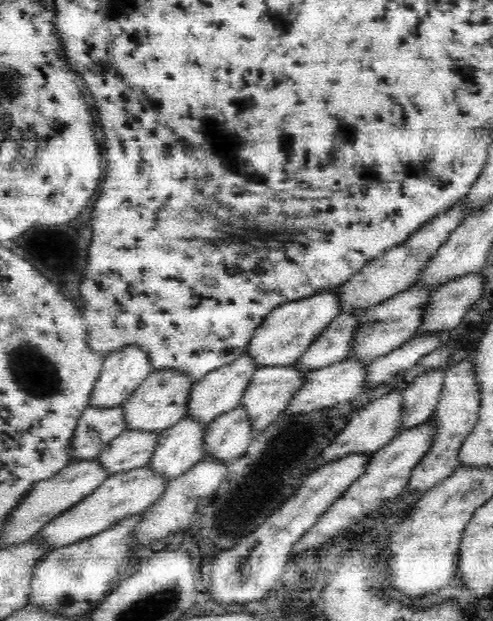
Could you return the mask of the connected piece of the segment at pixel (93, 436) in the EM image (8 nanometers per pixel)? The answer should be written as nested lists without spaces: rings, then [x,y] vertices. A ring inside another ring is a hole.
[[[122,406],[94,408],[82,412],[71,440],[72,460],[96,459],[103,448],[126,430]]]

